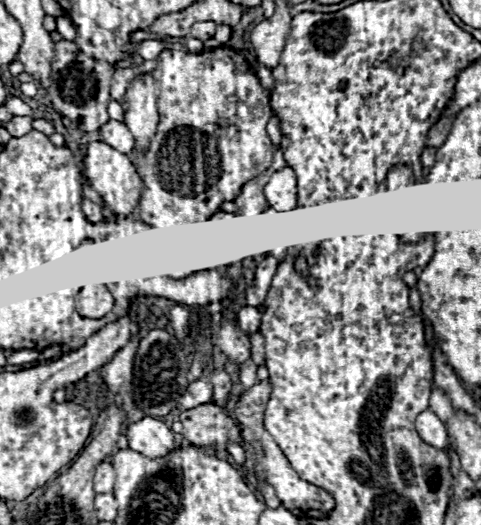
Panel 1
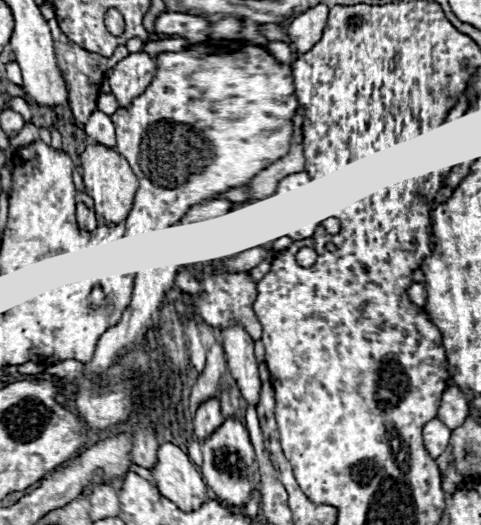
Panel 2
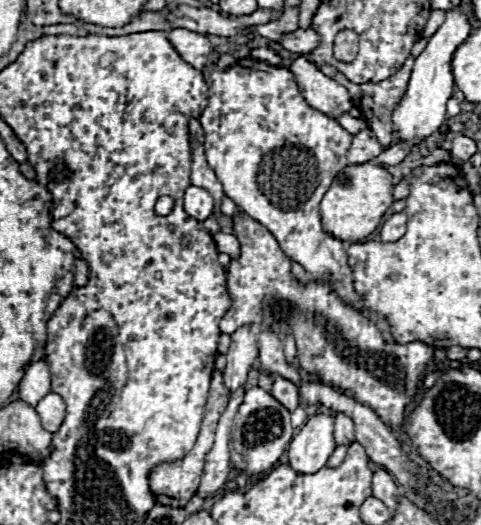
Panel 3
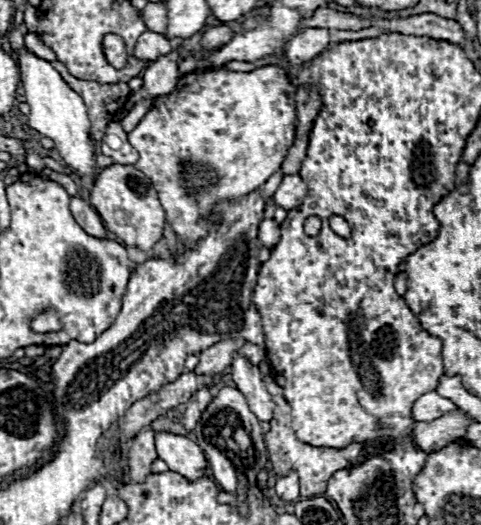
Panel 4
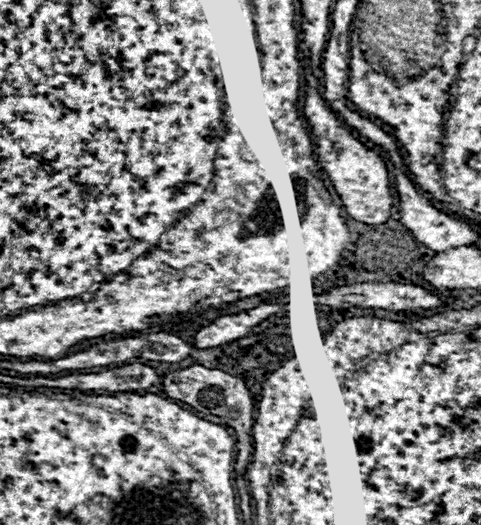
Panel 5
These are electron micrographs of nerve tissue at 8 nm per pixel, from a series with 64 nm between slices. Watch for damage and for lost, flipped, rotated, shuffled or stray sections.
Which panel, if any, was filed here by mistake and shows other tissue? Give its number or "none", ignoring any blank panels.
5

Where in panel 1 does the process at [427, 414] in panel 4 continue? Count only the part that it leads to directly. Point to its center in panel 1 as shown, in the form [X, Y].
[428, 427]

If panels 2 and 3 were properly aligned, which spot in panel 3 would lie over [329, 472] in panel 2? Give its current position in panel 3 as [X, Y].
[159, 440]

